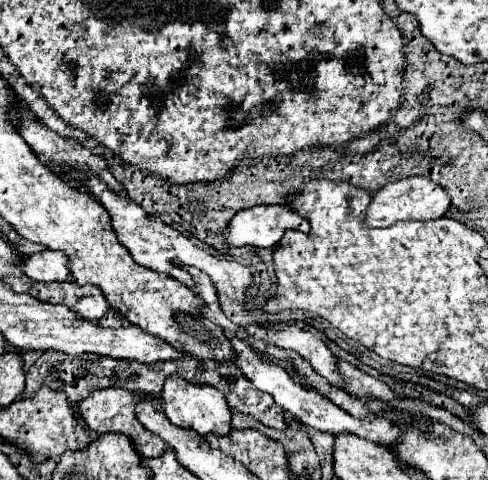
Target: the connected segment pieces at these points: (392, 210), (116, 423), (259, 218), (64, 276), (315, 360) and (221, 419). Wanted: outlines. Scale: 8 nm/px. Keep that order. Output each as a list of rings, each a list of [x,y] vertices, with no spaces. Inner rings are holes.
[[[407,176],[395,182],[389,182],[373,194],[373,202],[367,210],[365,224],[371,228],[387,228],[399,220],[435,220],[441,218],[451,206],[447,190],[435,184],[429,176]]]
[[[107,388],[107,390],[101,390],[101,392],[93,392],[89,398],[81,400],[79,402],[79,414],[85,418],[87,426],[99,434],[105,434],[105,432],[121,432],[121,434],[127,434],[137,452],[145,458],[155,458],[155,456],[161,456],[165,450],[167,450],[167,444],[155,436],[153,432],[149,432],[137,418],[137,412],[135,408],[139,406],[139,402],[145,400],[145,394],[137,394],[137,392],[129,392],[129,390],[123,390],[123,388]]]
[[[259,204],[239,210],[223,230],[223,236],[231,246],[271,248],[289,228],[309,232],[307,220],[291,212],[287,206]]]
[[[43,250],[39,254],[33,254],[25,258],[23,270],[29,278],[37,282],[65,282],[71,280],[69,270],[69,258],[63,252]]]
[[[279,324],[271,342],[273,340],[275,340],[275,346],[295,350],[299,356],[303,356],[303,360],[307,360],[311,368],[317,374],[325,376],[331,384],[339,384],[339,388],[345,388],[343,376],[337,366],[337,358],[331,354],[325,342],[313,336],[309,330],[307,332],[299,330],[297,324]]]
[[[171,376],[165,382],[165,386],[163,386],[161,398],[163,398],[163,412],[165,412],[165,416],[173,424],[177,424],[179,428],[193,430],[199,436],[207,436],[211,432],[227,436],[231,432],[231,416],[233,416],[233,412],[231,412],[231,408],[227,404],[225,396],[217,388],[197,386],[197,384],[185,382],[179,376]]]

